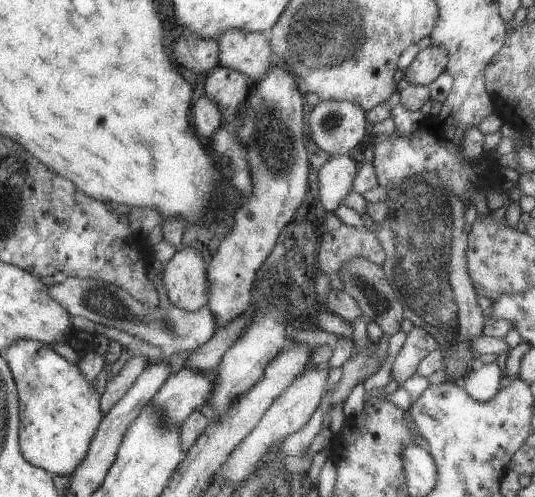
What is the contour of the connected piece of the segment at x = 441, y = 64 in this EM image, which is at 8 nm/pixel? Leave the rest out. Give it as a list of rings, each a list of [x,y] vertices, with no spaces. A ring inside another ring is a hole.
[[[429,44],[414,56],[412,62],[403,70],[409,85],[430,84],[449,62],[449,54],[440,45]]]

